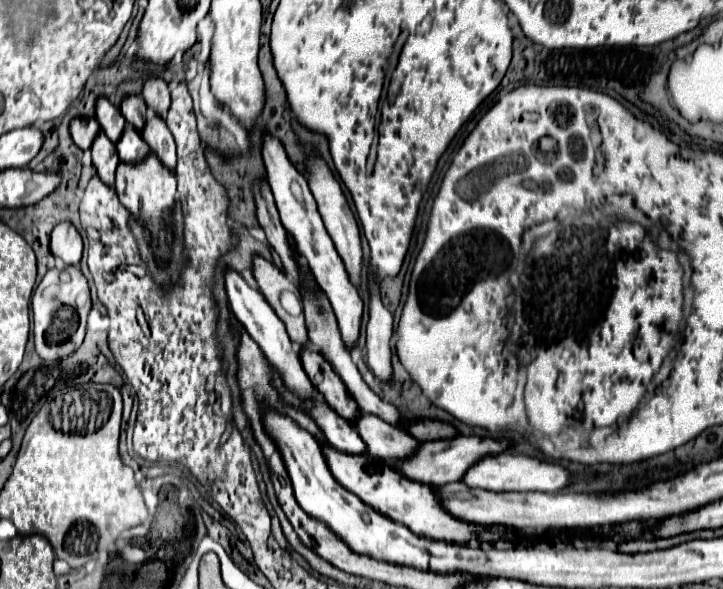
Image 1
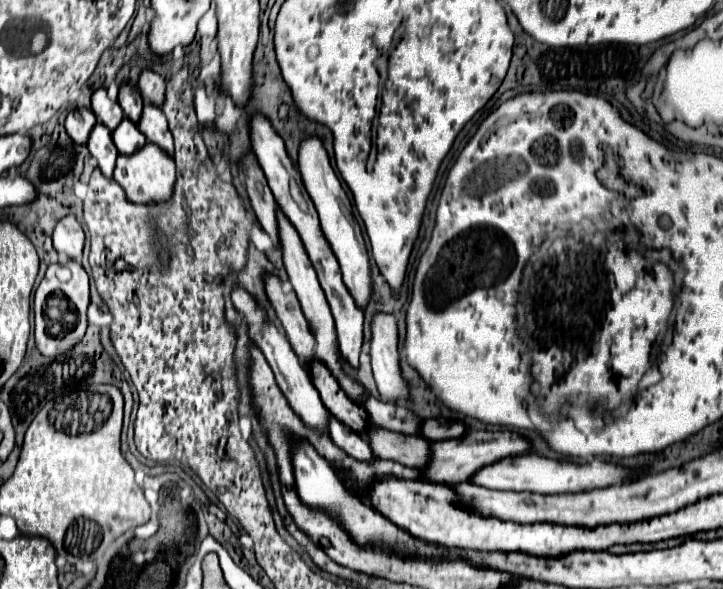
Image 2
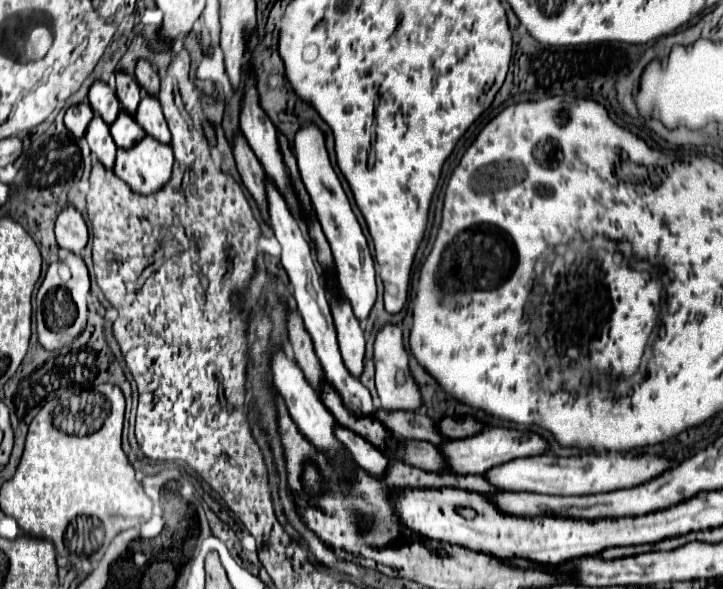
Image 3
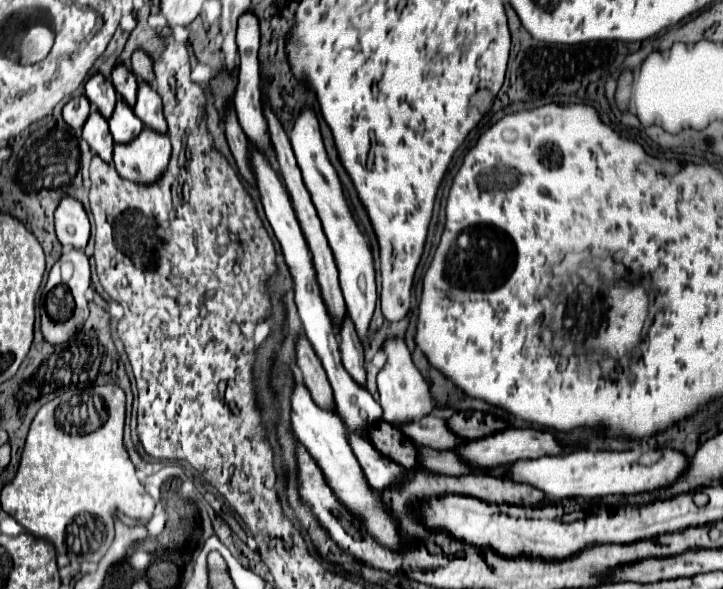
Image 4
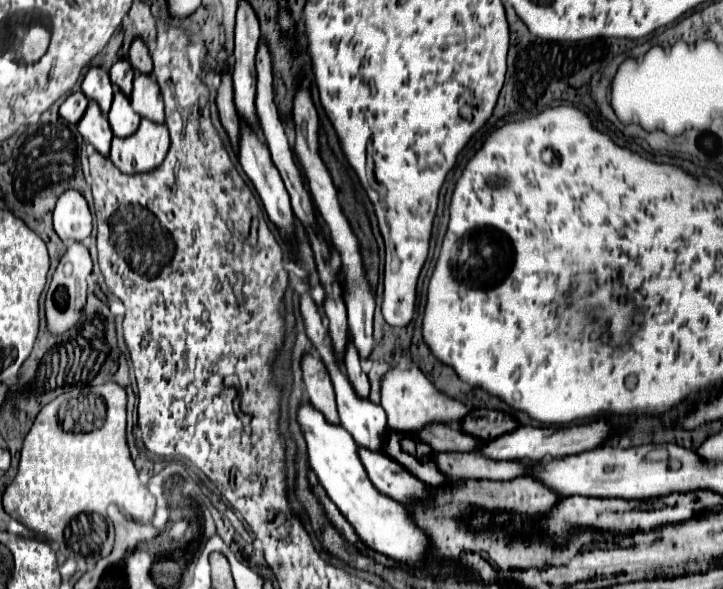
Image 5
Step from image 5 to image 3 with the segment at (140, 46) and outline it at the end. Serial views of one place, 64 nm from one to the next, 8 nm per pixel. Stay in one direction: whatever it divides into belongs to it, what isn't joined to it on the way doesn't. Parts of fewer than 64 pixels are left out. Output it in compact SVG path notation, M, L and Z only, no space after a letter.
M140 60L136 66L136 80L140 84L140 88L150 94L150 96L158 96L160 92L160 78L158 72L152 70L152 66L146 60Z

